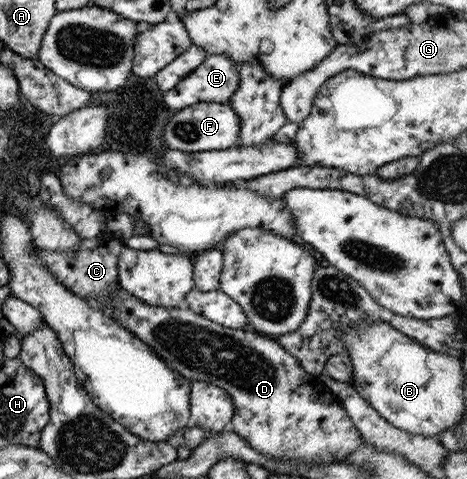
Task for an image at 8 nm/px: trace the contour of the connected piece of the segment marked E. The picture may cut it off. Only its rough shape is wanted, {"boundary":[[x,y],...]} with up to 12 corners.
{"boundary":[[207,54],[164,105],[174,111],[198,102],[226,104],[238,89],[228,54]]}

